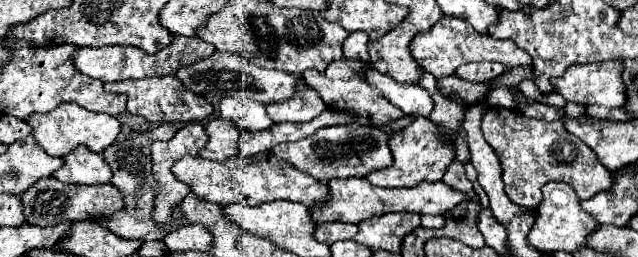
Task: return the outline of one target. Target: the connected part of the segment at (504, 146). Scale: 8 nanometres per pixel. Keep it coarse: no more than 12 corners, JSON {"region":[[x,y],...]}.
{"region":[[489,109],[481,129],[503,167],[505,193],[541,203],[549,181],[581,199],[613,173],[563,127]]}

